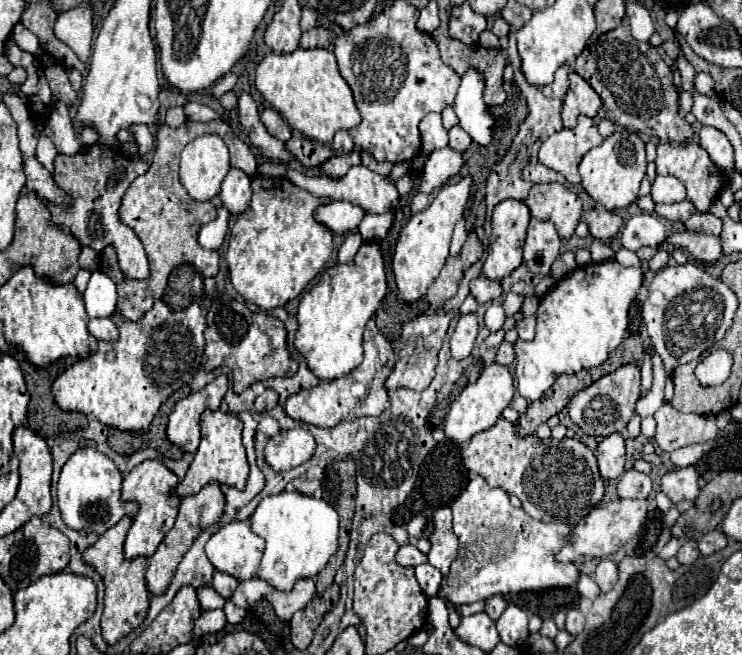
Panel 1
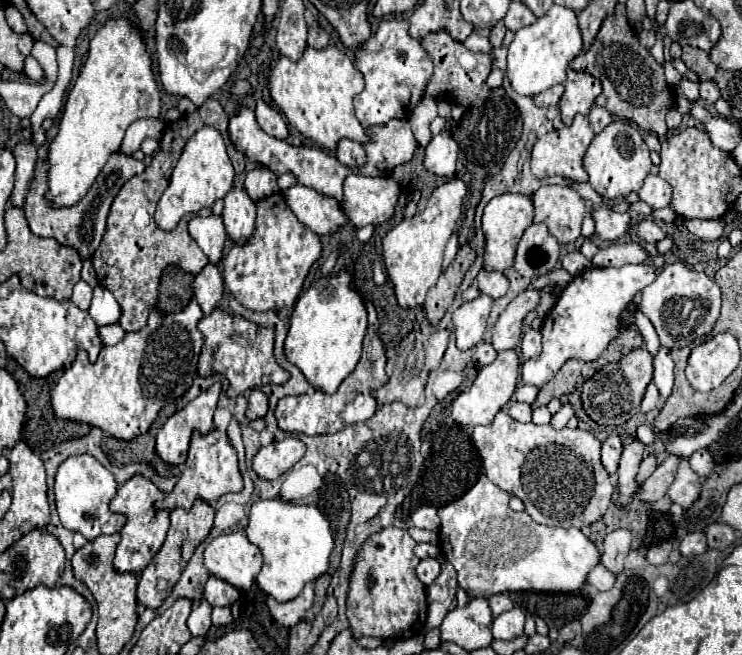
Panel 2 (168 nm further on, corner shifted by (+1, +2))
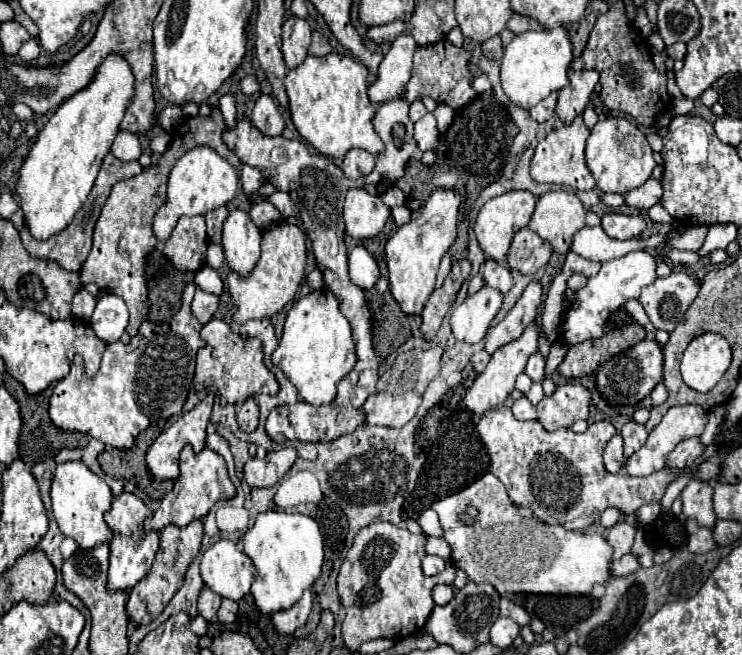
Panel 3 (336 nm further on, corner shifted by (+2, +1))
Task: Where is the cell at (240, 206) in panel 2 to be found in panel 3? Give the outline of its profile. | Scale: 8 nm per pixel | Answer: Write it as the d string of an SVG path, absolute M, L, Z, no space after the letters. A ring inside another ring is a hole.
M234 209L228 215L224 223L222 247L230 269L240 277L250 275L254 265L258 263L260 239L262 239L262 231L252 223L246 211Z

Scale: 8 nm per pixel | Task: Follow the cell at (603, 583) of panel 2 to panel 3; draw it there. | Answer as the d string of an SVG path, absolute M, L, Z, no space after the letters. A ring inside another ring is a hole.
M626 553L624 557L616 559L612 563L612 575L614 577L622 577L622 575L630 575L634 571L640 569L640 563L638 563L638 557L634 553Z

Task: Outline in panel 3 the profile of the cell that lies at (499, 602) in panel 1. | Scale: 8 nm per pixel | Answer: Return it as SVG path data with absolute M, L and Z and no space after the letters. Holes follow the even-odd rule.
M502 599L502 601L500 601L500 615L514 619L520 627L524 627L524 625L530 623L530 615L528 615L522 607L518 607L516 603L512 603L512 601L508 601L508 599Z

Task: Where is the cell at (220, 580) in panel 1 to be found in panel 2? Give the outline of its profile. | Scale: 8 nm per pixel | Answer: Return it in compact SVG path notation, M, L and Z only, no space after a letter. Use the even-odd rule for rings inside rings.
M209 576L203 596L211 606L231 606L239 598L239 590L221 578Z

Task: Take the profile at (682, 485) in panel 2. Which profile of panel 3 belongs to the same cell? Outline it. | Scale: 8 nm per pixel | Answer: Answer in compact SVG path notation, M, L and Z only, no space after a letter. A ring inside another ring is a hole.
M690 479L690 483L682 491L682 503L684 503L684 517L686 519L696 519L700 527L714 527L716 515L712 509L712 493L714 489L700 481L700 479Z

